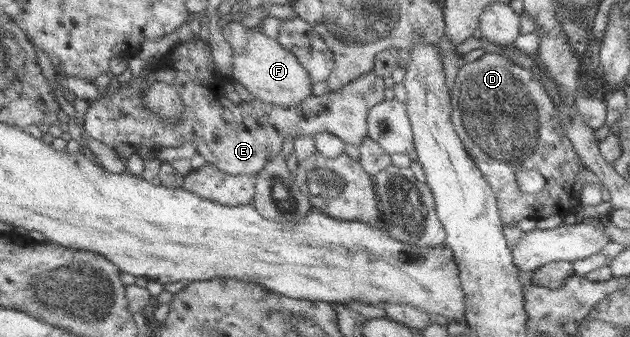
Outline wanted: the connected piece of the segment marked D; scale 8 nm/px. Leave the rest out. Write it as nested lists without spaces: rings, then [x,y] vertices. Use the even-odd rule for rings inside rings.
[[[486,52],[481,58],[478,58],[475,62],[464,63],[462,67],[458,69],[457,77],[455,78],[451,93],[451,121],[454,130],[457,135],[461,138],[464,143],[464,148],[468,151],[468,154],[472,157],[474,164],[480,169],[481,175],[484,180],[491,186],[493,193],[497,200],[497,207],[501,216],[501,221],[506,226],[517,226],[518,222],[523,218],[530,218],[530,220],[543,220],[547,216],[559,214],[562,216],[568,216],[575,212],[574,207],[580,205],[579,194],[583,189],[583,184],[579,174],[581,173],[582,162],[576,151],[574,150],[573,144],[570,139],[565,135],[563,126],[561,125],[561,118],[559,112],[553,103],[553,100],[549,97],[543,84],[530,72],[528,69],[522,68],[520,65],[515,65],[510,62],[508,58],[500,56],[498,53]],[[519,168],[525,168],[526,170],[535,170],[539,172],[546,181],[544,188],[540,192],[528,194],[524,192],[517,183],[516,171]]]

